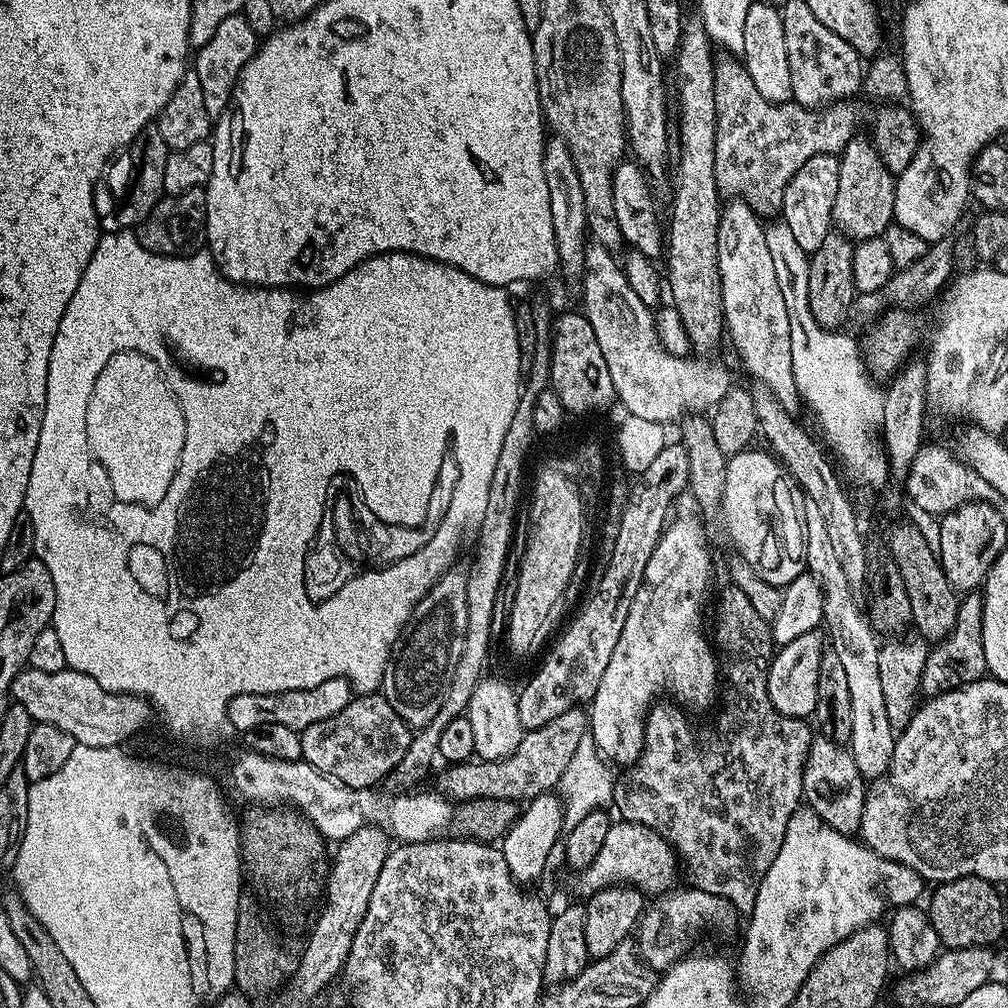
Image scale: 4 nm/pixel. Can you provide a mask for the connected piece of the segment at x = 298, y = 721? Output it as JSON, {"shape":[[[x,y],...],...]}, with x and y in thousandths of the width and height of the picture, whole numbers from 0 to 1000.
{"shape":[[[340,671],[327,673],[311,683],[277,687],[276,688],[236,688],[226,698],[226,717],[238,728],[248,725],[252,720],[264,716],[276,716],[279,720],[288,720],[288,724],[301,726],[304,720],[319,716],[319,712],[331,712],[351,692],[348,679]]]}

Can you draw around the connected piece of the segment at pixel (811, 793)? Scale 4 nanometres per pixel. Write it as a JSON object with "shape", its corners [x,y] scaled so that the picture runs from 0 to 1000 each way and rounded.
{"shape":[[[816,732],[807,733],[802,745],[802,755],[798,758],[796,780],[801,801],[811,806],[816,816],[822,817],[828,825],[834,825],[836,829],[852,826],[859,775],[848,760],[847,752],[840,741]]]}

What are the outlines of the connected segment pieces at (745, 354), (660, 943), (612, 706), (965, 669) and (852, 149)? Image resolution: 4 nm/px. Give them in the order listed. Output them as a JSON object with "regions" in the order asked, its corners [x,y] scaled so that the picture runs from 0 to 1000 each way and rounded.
{"regions":[[[[723,197],[714,207],[711,262],[715,276],[715,304],[722,335],[751,382],[760,384],[784,410],[796,405],[784,355],[784,312],[772,285],[771,251],[762,243],[755,215],[738,198]]],[[[686,879],[674,881],[650,890],[640,900],[635,915],[629,922],[634,947],[644,961],[662,961],[665,954],[672,951],[671,940],[677,939],[686,931],[687,925],[698,925],[701,921],[707,921],[710,925],[726,925],[730,921],[732,906],[730,900],[720,891],[712,887],[700,887],[700,883]]],[[[679,512],[676,516],[668,515],[660,523],[658,530],[655,532],[653,542],[649,542],[649,550],[645,550],[645,558],[641,558],[641,569],[637,573],[637,581],[633,581],[633,589],[629,589],[629,597],[625,597],[625,609],[621,613],[621,621],[617,621],[617,633],[613,641],[609,641],[609,653],[605,653],[605,658],[601,660],[601,669],[597,669],[597,677],[593,677],[591,690],[585,696],[585,729],[591,737],[592,745],[597,751],[602,752],[608,758],[622,760],[631,755],[631,751],[639,743],[639,716],[641,713],[641,704],[648,699],[649,692],[655,692],[660,687],[660,691],[682,700],[684,703],[690,702],[693,698],[702,698],[706,693],[712,690],[712,655],[709,650],[702,651],[704,647],[704,635],[694,628],[694,602],[698,599],[698,590],[702,587],[702,578],[705,577],[706,571],[702,568],[702,557],[706,552],[702,549],[702,536],[698,533],[698,524],[687,512]]],[[[965,585],[948,600],[948,616],[938,634],[924,640],[919,661],[915,665],[913,686],[924,692],[933,687],[940,687],[962,677],[977,674],[980,662],[978,649],[974,645],[974,601],[975,592],[971,586]]],[[[845,138],[832,152],[831,192],[827,195],[825,213],[828,229],[836,230],[846,240],[876,234],[877,229],[887,221],[887,172],[875,161],[864,138],[853,138]]]]}

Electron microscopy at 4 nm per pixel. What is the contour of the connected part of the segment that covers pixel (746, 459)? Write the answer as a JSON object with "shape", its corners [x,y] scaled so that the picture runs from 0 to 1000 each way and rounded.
{"shape":[[[743,446],[733,448],[722,453],[720,462],[720,480],[716,486],[716,498],[713,511],[718,511],[718,524],[726,535],[726,540],[731,544],[733,555],[739,556],[749,565],[752,573],[756,573],[761,579],[777,585],[782,579],[788,577],[793,570],[800,567],[798,555],[798,522],[796,508],[792,503],[792,496],[786,493],[788,480],[777,460],[765,447],[750,448]]]}

